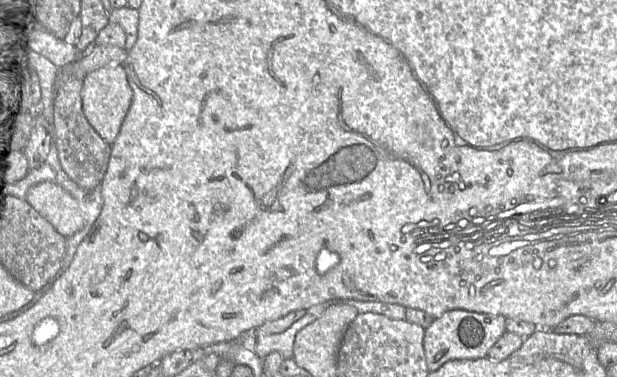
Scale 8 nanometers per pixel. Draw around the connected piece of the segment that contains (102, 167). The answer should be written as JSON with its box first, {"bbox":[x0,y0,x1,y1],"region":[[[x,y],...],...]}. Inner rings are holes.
{"bbox":[54,79,111,191],"region":[[[74,79],[58,88],[54,100],[54,143],[64,172],[80,188],[90,191],[101,185],[108,168],[111,146],[98,135],[84,115],[82,86],[83,80]]]}

